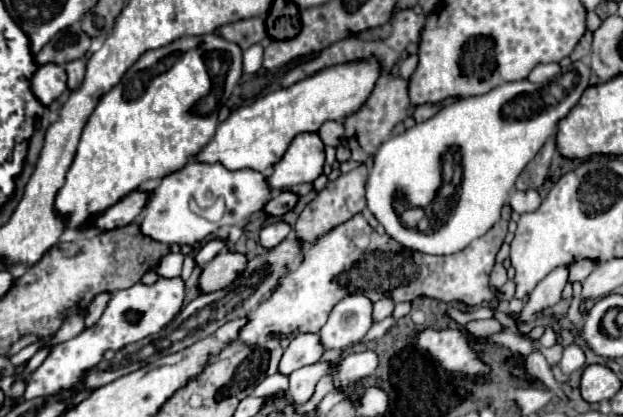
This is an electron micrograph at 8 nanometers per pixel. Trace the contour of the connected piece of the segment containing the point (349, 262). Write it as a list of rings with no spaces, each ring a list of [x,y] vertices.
[[[505,206],[501,220],[485,236],[473,240],[461,252],[451,256],[417,256],[387,234],[377,234],[367,220],[357,214],[305,246],[299,266],[289,270],[275,290],[247,314],[247,324],[239,330],[235,342],[253,346],[267,340],[271,334],[293,338],[303,332],[319,332],[327,322],[329,310],[343,296],[353,292],[365,294],[373,302],[385,298],[385,294],[389,294],[389,298],[397,298],[397,302],[411,302],[417,296],[429,296],[443,302],[457,300],[467,306],[489,302],[495,298],[489,286],[489,274],[505,240],[509,220],[511,212],[509,206]]]

